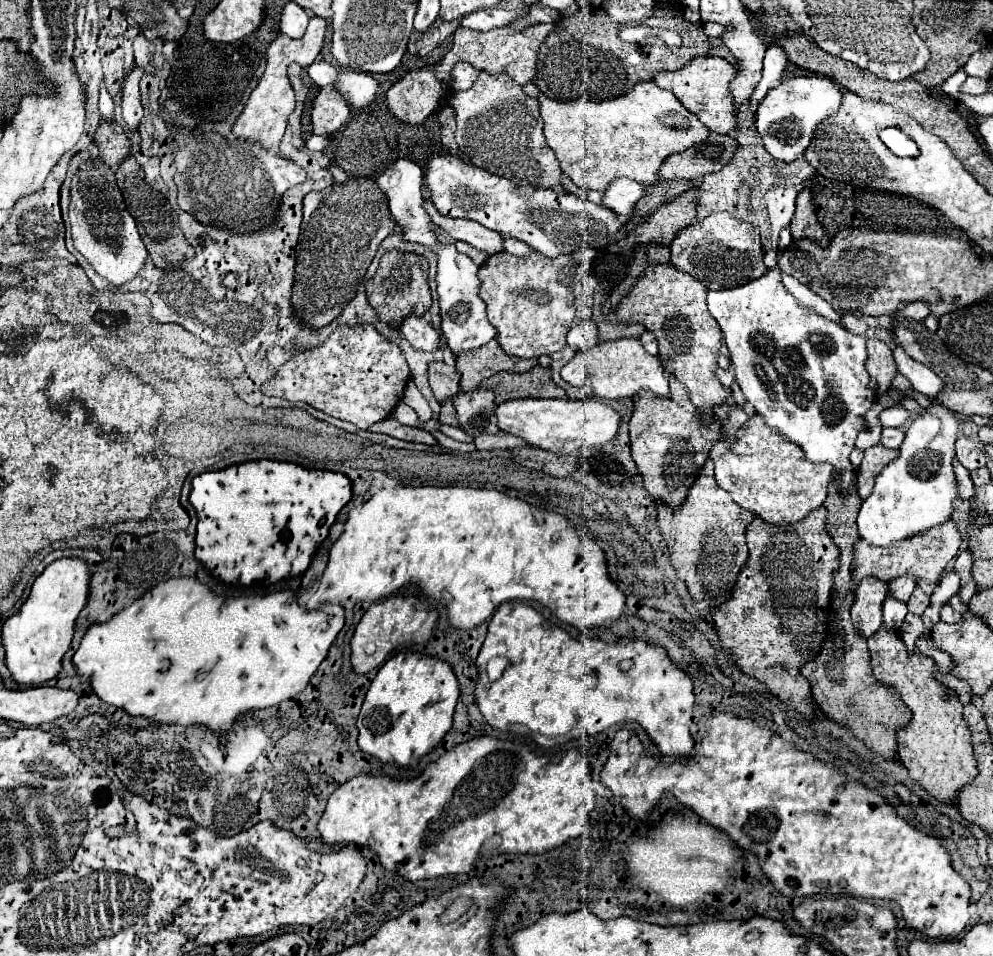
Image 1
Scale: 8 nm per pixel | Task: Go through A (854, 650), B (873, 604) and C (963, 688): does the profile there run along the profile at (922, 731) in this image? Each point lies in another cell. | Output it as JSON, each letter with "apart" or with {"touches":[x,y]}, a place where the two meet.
{"A":{"touches":[894,692]},"B":{"touches":[874,633]},"C":{"touches":[935,678]}}

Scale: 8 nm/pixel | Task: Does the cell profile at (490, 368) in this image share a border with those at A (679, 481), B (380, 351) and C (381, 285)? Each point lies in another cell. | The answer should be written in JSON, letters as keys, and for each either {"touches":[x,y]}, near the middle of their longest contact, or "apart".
{"A":"apart","B":"apart","C":"apart"}

